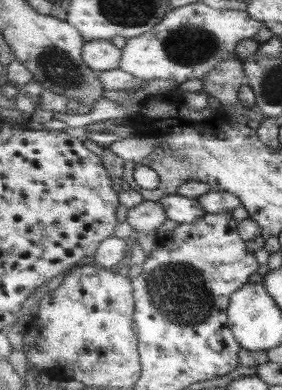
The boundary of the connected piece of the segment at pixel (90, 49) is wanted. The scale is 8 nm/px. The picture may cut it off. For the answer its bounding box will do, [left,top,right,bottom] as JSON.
[83,40,123,71]

